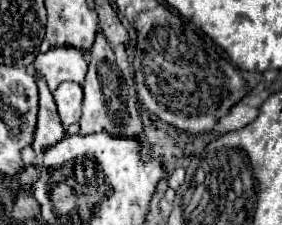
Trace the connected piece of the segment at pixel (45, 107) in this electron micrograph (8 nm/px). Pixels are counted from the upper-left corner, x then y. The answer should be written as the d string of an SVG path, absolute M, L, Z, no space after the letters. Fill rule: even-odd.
M36 72L36 82L38 82L40 102L38 102L38 122L36 122L36 130L34 130L32 148L36 152L44 152L44 148L48 148L48 144L56 144L56 140L60 140L60 136L64 136L64 128L60 124L52 92L48 90L44 76L38 72Z

